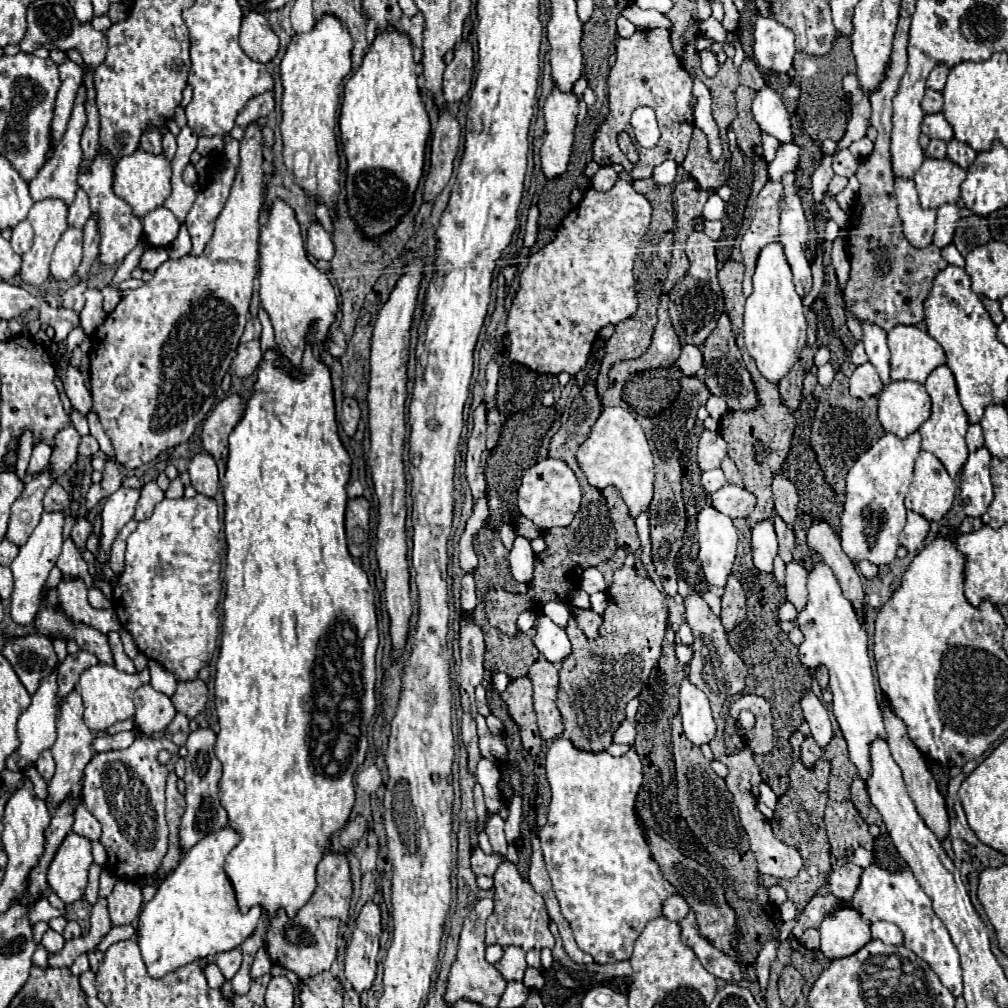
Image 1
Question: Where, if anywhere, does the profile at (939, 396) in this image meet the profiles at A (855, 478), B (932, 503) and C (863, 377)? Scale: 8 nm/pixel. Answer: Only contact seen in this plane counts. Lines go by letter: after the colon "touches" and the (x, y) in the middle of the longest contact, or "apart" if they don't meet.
A: touches (920, 439)
B: touches (941, 463)
C: apart

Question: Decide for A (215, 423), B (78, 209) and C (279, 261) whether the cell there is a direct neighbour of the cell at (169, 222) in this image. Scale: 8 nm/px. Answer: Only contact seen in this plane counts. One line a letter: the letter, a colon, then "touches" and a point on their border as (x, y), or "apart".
A: apart
B: apart
C: apart

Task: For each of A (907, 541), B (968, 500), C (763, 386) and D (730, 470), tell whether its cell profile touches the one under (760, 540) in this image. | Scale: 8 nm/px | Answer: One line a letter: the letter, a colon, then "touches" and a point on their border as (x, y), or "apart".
A: apart
B: apart
C: touches (761, 521)
D: apart

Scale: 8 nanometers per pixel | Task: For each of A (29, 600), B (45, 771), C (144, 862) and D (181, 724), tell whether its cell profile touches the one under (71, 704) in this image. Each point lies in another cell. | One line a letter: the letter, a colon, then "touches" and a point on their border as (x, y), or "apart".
A: apart
B: touches (54, 764)
C: touches (83, 772)
D: apart

